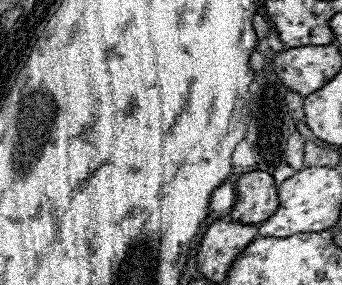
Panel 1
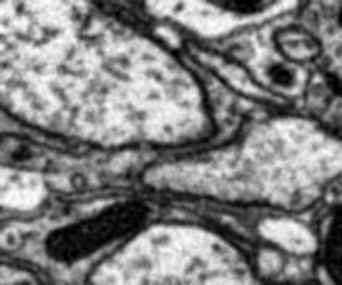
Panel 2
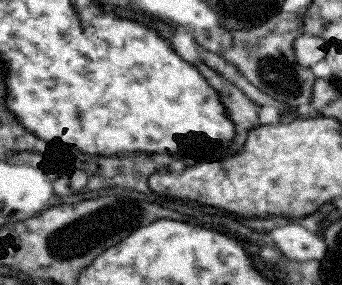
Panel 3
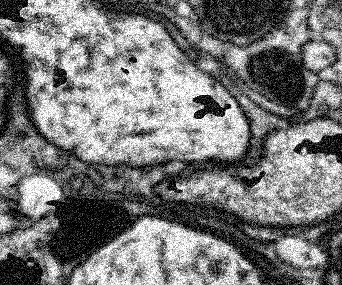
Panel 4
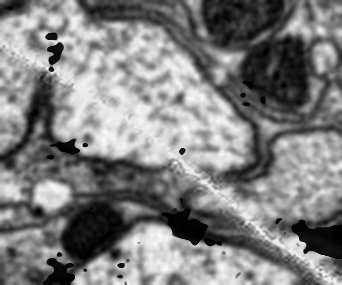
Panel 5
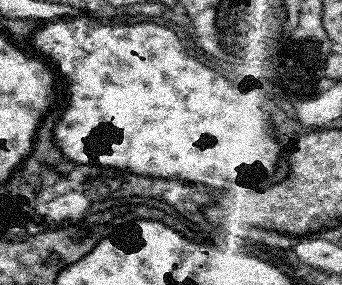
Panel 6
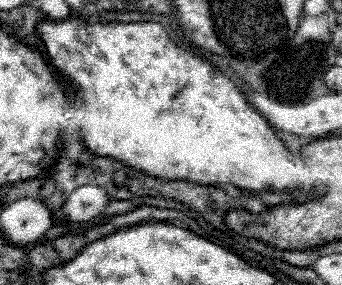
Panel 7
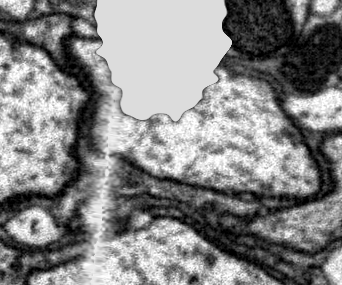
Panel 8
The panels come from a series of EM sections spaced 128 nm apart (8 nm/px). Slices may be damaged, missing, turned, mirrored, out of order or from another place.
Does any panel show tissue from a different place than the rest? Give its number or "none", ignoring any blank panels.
1

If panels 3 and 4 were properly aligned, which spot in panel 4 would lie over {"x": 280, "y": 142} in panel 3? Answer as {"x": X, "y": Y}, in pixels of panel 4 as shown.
{"x": 281, "y": 141}

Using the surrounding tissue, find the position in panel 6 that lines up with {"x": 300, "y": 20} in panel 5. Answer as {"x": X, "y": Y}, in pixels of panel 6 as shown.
{"x": 301, "y": 26}

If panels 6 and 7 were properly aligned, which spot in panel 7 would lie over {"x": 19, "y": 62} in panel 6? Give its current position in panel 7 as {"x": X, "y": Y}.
{"x": 6, "y": 58}

